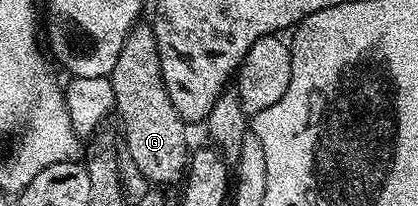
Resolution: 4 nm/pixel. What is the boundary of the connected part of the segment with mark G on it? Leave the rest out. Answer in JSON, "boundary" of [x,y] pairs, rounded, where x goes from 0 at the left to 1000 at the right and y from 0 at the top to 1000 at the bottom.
{"boundary":[[[335,97],[306,155],[297,194],[297,233],[287,233],[287,272],[278,272],[278,311],[258,364],[273,451],[273,529],[278,573],[292,587],[292,670],[301,684],[301,748],[311,762],[309,801],[337,835],[352,888],[378,913],[400,913],[414,883],[433,888],[450,825],[450,723],[445,728],[447,597],[421,544],[411,485],[402,485],[402,447],[392,427],[383,350],[378,218],[368,175],[368,131],[356,102]]]}

